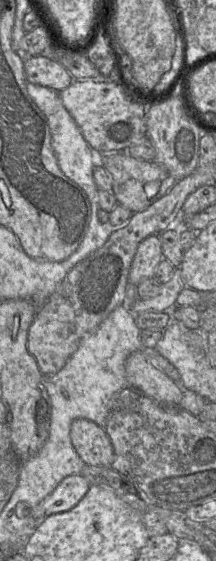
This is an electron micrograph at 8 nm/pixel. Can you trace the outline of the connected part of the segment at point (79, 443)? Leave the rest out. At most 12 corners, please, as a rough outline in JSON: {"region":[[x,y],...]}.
{"region":[[75,419],[70,439],[85,465],[111,467],[111,441],[95,422]]}

